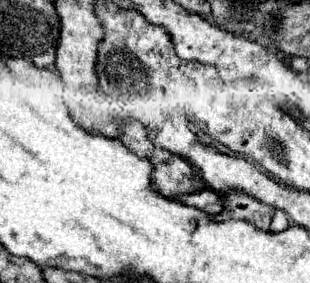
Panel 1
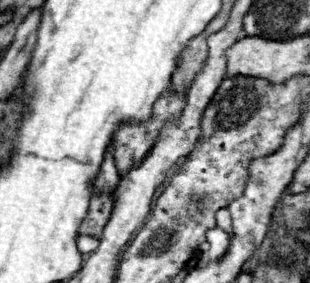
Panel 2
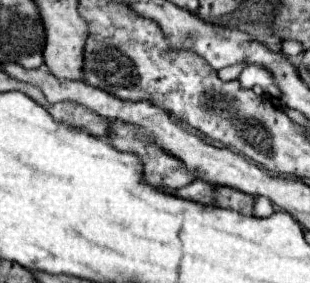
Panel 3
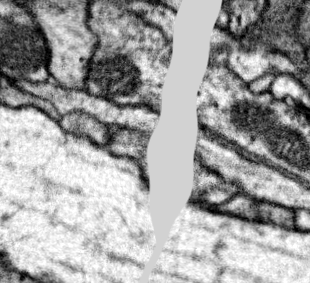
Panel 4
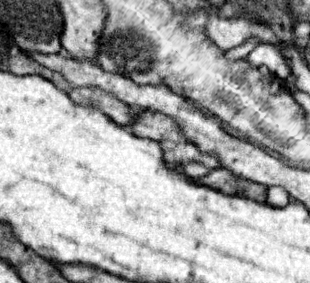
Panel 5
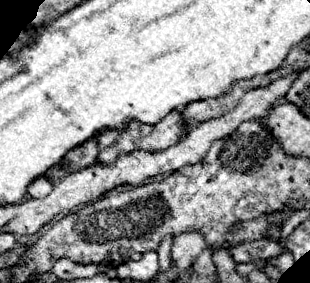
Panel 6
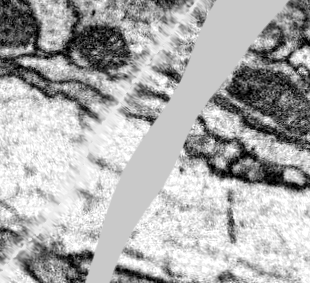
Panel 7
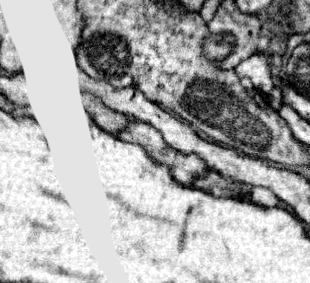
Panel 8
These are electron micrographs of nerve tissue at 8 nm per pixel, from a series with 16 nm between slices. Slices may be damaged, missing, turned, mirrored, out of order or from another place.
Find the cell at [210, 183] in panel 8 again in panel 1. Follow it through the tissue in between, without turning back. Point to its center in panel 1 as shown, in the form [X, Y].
[209, 200]

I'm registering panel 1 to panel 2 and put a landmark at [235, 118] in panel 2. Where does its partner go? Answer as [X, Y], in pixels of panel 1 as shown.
[137, 73]

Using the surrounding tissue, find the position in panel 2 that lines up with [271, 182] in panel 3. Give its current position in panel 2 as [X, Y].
[112, 253]

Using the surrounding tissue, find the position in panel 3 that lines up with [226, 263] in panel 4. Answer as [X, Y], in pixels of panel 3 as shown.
[187, 248]

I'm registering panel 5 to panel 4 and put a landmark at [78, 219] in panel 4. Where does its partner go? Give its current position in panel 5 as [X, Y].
[79, 193]

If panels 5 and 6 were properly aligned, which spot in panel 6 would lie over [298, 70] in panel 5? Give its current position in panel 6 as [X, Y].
[115, 282]

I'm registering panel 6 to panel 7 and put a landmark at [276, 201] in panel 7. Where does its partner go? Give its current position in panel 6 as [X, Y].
[38, 158]

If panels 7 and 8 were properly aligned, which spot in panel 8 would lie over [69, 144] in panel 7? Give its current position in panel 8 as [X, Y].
[34, 163]

